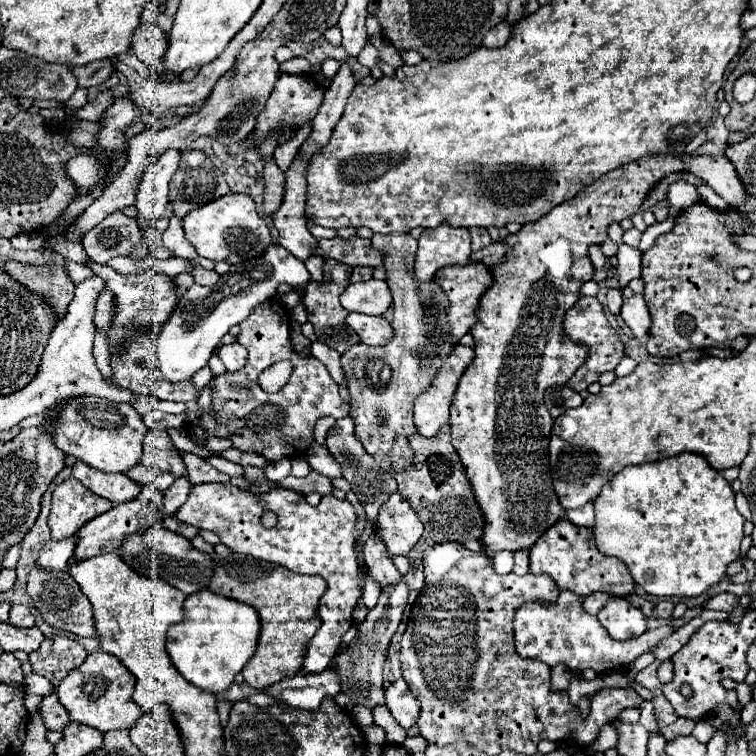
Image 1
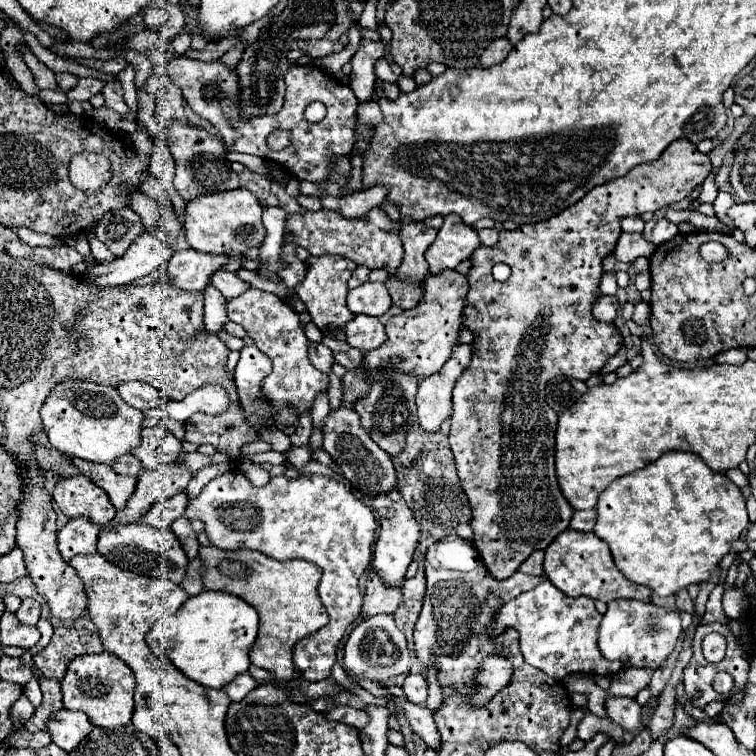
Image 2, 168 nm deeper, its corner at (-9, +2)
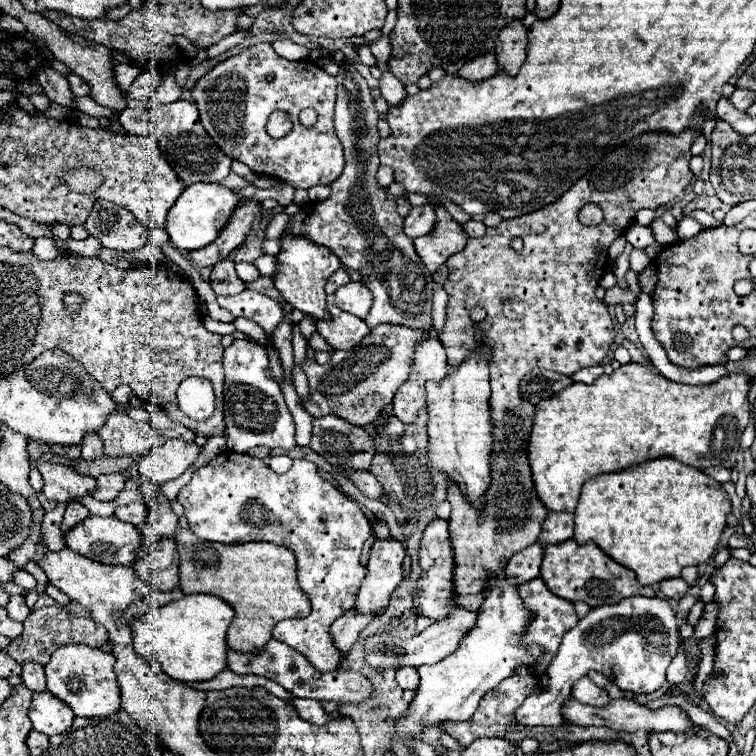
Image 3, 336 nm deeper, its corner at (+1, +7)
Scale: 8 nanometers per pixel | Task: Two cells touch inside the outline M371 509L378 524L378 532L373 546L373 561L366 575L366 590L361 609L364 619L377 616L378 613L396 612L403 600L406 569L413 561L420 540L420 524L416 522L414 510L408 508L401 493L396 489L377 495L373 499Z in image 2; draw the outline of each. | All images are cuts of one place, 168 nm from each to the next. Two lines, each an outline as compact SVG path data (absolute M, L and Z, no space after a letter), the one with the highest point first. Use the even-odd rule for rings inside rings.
M396 489L390 493L377 495L371 504L373 515L378 524L377 540L373 546L371 566L382 577L383 584L391 588L403 586L406 569L413 561L414 553L420 540L420 524L416 522L414 510L408 508L403 497Z
M373 566L367 572L361 609L364 619L377 616L378 613L395 613L403 600L403 586L391 588L383 584L382 577L379 577Z

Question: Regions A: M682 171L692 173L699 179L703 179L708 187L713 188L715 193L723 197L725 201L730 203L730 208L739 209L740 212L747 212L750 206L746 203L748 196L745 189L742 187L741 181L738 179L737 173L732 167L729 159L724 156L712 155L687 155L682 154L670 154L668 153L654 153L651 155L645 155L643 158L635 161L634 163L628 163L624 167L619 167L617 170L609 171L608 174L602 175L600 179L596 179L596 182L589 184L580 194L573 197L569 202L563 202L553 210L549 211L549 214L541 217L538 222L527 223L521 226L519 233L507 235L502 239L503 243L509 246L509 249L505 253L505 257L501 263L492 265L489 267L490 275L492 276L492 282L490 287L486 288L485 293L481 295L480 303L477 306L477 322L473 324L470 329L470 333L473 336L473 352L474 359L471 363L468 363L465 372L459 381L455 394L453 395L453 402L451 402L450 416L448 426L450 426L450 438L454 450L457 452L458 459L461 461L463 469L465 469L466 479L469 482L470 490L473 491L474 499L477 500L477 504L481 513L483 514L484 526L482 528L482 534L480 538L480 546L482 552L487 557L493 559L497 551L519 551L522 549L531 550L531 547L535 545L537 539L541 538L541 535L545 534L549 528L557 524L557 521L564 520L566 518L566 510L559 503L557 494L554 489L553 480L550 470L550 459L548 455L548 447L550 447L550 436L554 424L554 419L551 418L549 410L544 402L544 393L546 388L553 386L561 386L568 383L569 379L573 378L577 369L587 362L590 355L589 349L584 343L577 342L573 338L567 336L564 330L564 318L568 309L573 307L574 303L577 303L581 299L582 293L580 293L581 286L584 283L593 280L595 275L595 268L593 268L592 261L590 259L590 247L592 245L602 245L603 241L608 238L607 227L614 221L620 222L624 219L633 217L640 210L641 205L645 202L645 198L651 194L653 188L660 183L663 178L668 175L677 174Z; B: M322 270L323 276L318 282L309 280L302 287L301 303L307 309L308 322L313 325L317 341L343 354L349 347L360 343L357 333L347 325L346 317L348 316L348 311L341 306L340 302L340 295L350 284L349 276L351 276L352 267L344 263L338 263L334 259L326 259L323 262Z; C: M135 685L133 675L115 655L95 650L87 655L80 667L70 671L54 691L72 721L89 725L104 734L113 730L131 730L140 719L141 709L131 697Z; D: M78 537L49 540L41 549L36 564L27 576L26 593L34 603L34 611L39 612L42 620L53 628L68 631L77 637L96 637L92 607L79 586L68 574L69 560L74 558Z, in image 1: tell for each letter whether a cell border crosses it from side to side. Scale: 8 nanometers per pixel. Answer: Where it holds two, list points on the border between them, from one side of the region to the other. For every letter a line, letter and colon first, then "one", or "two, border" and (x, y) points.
A: one
B: one
C: one
D: two, border (36, 564), (52, 572), (66, 571)

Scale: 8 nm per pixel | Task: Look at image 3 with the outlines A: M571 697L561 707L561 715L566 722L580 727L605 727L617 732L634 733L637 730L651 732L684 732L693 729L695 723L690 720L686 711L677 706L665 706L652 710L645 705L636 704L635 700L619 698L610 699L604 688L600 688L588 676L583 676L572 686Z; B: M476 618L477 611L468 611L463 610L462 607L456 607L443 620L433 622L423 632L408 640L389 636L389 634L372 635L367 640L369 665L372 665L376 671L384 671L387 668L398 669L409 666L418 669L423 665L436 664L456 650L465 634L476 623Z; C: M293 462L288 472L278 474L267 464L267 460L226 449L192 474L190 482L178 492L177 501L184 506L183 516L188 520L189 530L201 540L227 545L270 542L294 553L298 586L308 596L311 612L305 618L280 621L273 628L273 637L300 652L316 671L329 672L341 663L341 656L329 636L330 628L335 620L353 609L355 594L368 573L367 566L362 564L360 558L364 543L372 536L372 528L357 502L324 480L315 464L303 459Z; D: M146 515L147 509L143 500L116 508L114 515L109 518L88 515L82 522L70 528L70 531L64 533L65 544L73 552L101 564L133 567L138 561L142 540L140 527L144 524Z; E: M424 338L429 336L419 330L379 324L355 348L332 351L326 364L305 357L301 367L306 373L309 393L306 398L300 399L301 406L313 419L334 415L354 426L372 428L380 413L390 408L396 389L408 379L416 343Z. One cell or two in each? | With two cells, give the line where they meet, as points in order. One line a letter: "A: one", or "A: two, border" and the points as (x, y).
A: two, border (572, 698), (599, 707), (604, 706), (610, 699)
B: one
C: one
D: two, border (113, 516), (131, 523), (139, 529)
E: one

